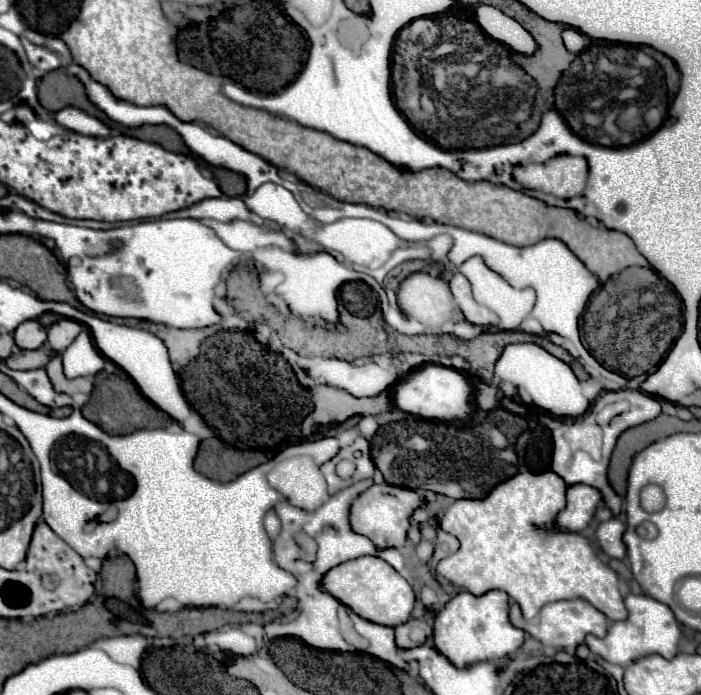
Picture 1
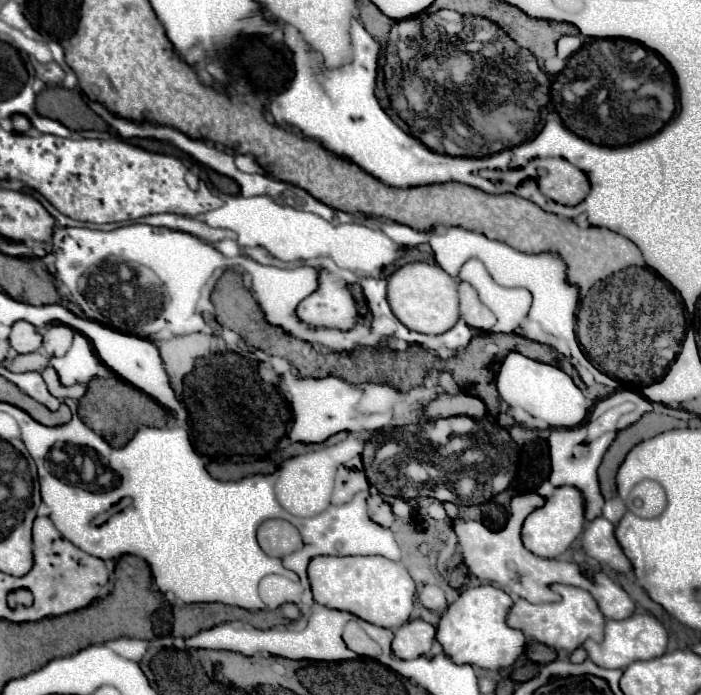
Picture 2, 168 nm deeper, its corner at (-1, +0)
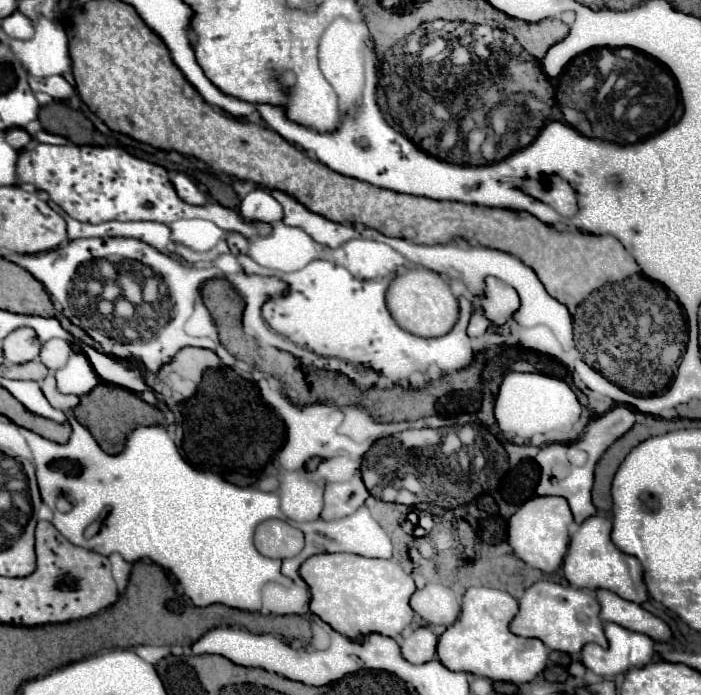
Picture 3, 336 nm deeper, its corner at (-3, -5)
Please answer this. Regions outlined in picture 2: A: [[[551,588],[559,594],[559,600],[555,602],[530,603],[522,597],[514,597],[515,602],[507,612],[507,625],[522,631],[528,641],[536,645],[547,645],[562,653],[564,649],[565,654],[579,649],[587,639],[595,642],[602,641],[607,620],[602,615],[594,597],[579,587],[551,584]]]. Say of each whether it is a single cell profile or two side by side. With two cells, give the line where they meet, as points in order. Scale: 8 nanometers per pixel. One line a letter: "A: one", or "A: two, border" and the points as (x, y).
A: one

